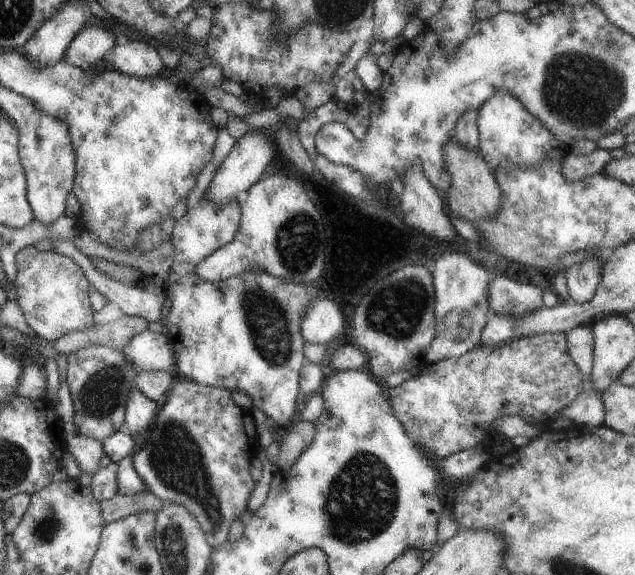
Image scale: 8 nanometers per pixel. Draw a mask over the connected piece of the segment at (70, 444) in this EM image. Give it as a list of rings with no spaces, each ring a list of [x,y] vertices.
[[[74,422],[62,423],[62,437],[67,445],[67,451],[74,456],[80,471],[92,475],[100,469],[100,460],[105,455],[103,441],[84,436]]]

